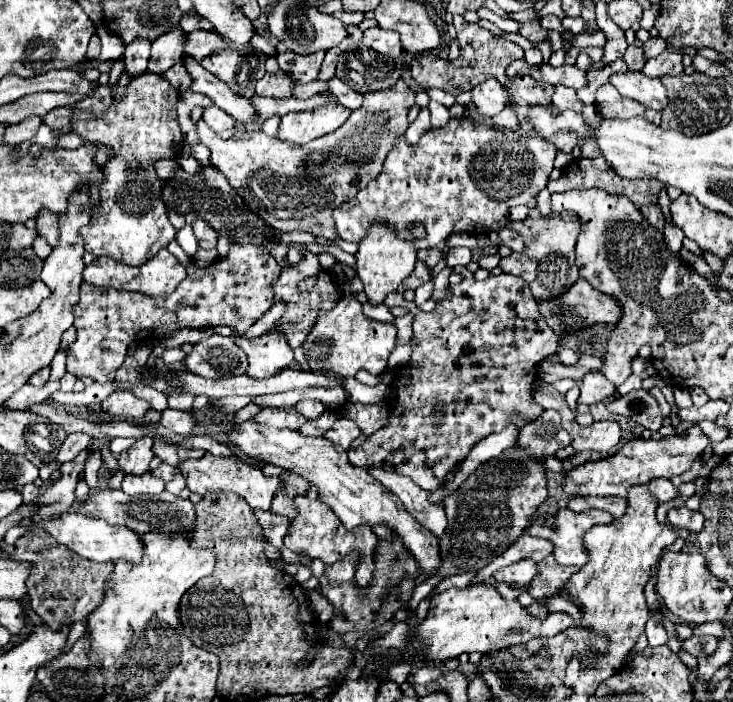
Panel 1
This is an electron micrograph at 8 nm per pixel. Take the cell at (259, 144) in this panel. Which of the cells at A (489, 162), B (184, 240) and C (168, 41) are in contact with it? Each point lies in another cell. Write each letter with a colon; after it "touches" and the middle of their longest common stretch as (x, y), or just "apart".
A: touches (364, 186)
B: apart
C: apart

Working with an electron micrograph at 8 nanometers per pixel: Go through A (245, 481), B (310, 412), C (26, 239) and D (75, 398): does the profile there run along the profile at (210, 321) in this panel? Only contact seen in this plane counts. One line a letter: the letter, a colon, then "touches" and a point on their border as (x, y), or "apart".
A: apart
B: apart
C: apart
D: touches (102, 383)

